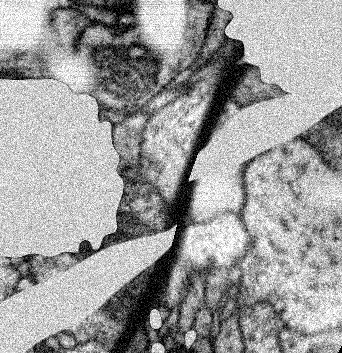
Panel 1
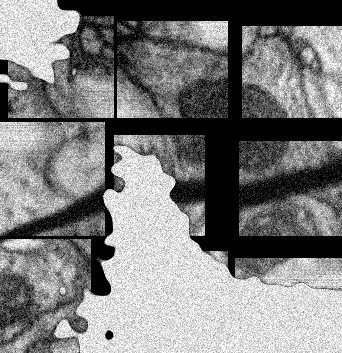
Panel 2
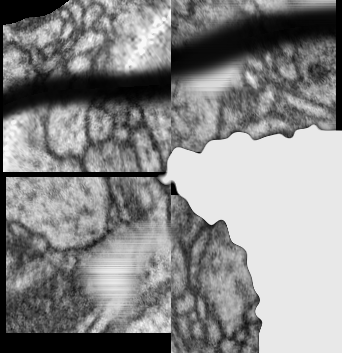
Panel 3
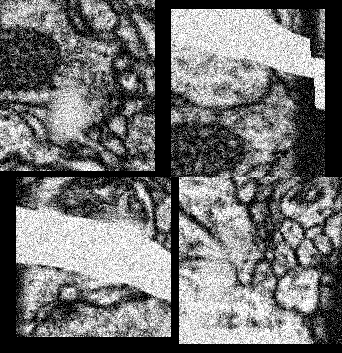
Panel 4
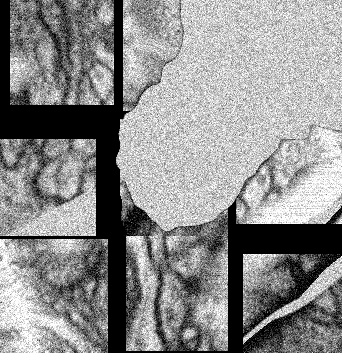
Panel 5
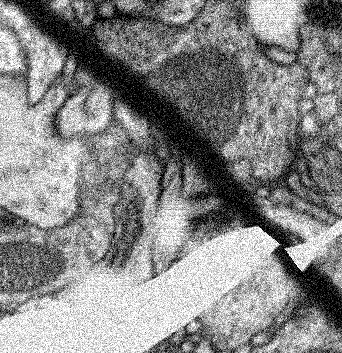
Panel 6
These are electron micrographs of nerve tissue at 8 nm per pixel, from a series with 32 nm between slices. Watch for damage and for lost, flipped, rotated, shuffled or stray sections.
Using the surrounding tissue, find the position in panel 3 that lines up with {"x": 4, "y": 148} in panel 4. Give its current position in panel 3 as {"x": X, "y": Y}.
{"x": 212, "y": 101}

